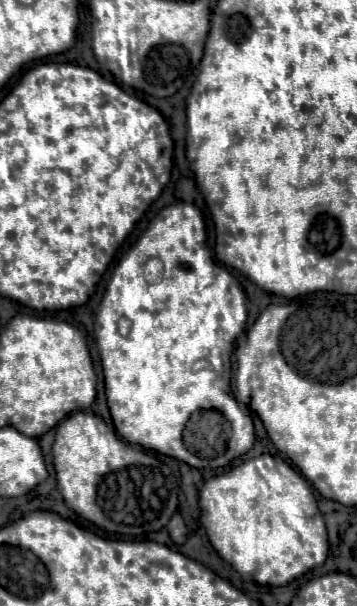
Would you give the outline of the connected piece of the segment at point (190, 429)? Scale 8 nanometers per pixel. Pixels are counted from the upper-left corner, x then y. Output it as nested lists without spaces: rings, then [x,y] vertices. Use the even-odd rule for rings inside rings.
[[[174,203],[164,207],[148,225],[144,235],[138,239],[138,243],[122,257],[118,263],[112,281],[106,287],[106,293],[102,297],[102,303],[95,314],[94,338],[100,355],[102,369],[104,369],[104,383],[106,383],[106,399],[108,409],[112,417],[113,425],[118,435],[131,445],[140,445],[144,449],[152,449],[162,455],[174,457],[178,461],[184,461],[196,469],[218,469],[226,467],[232,459],[244,455],[254,445],[254,425],[249,413],[243,410],[234,399],[230,391],[230,358],[238,335],[242,333],[246,325],[246,296],[238,279],[236,279],[224,266],[214,261],[210,249],[206,247],[206,231],[204,231],[204,219],[202,213],[190,205],[190,203]],[[150,261],[148,267],[144,263]]]

